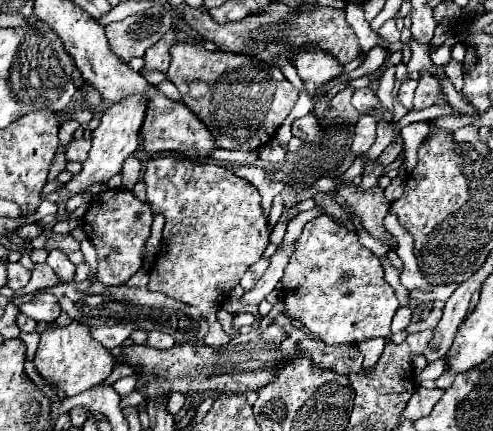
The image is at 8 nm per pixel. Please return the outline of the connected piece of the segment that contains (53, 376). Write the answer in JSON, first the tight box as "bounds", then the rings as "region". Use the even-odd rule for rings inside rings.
{"bounds":[34,322,114,396],"region":[[[72,322],[70,326],[56,328],[50,326],[40,334],[40,346],[34,356],[34,364],[38,372],[48,380],[50,386],[56,390],[62,390],[66,396],[76,396],[80,392],[86,392],[98,384],[102,384],[112,368],[114,368],[114,358],[110,350],[100,346],[96,340],[90,338],[90,328],[80,322]]]}

